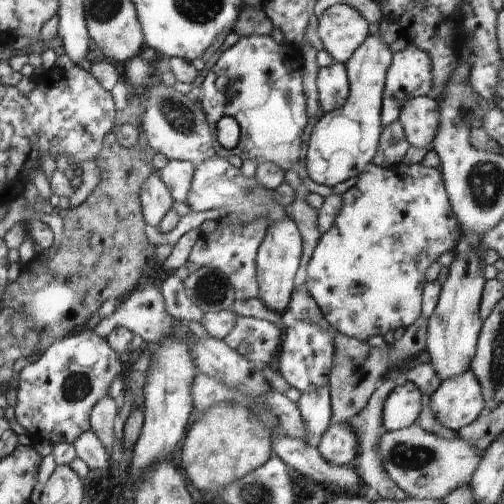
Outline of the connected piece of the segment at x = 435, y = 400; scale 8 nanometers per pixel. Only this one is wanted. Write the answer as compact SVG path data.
M471 369L441 382L430 398L437 420L456 432L474 423L486 411L482 384Z

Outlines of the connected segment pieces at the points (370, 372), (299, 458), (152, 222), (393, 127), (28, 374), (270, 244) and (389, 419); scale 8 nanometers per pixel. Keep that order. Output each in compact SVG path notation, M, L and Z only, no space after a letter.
M418 318L410 327L406 327L406 332L400 340L393 344L387 344L386 349L373 348L366 341L348 337L338 333L332 328L335 338L335 361L331 370L329 392L332 404L331 425L344 425L348 423L358 412L361 412L369 402L370 396L384 378L388 377L389 368L396 367L397 362L404 362L410 358L416 358L420 352L425 350L427 344L427 321Z
M276 435L274 438L276 454L288 466L299 474L316 483L335 485L344 490L352 490L356 486L364 486L354 468L346 465L328 463L316 448L316 444L308 444L303 439L294 439Z
M153 173L142 188L140 201L148 226L158 228L160 222L172 210L174 200L162 177Z
M400 121L386 125L383 128L380 145L376 156L374 156L373 164L378 167L391 167L401 164L410 148Z
M80 331L56 340L32 364L22 368L20 386L18 386L18 402L14 410L16 419L30 438L48 440L48 442L73 444L84 433L91 430L91 414L100 399L108 395L110 382L120 372L120 362L115 350L106 344L98 335L90 331Z
M289 212L286 219L274 222L268 228L267 237L262 240L255 261L256 279L260 290L258 298L265 308L280 314L282 318L290 309L291 296L295 289L295 278L302 265L302 257L302 234Z
M411 381L396 386L383 409L384 429L396 431L415 425L423 411L423 396Z

